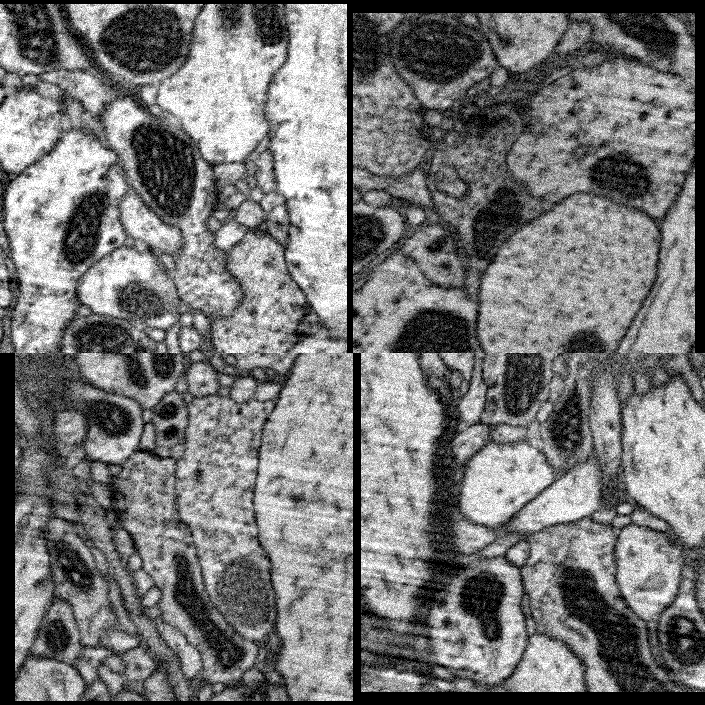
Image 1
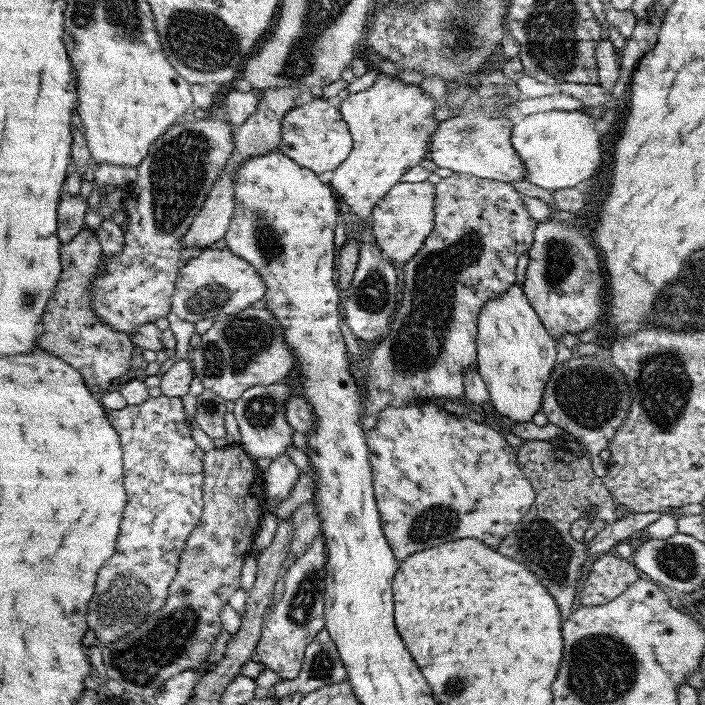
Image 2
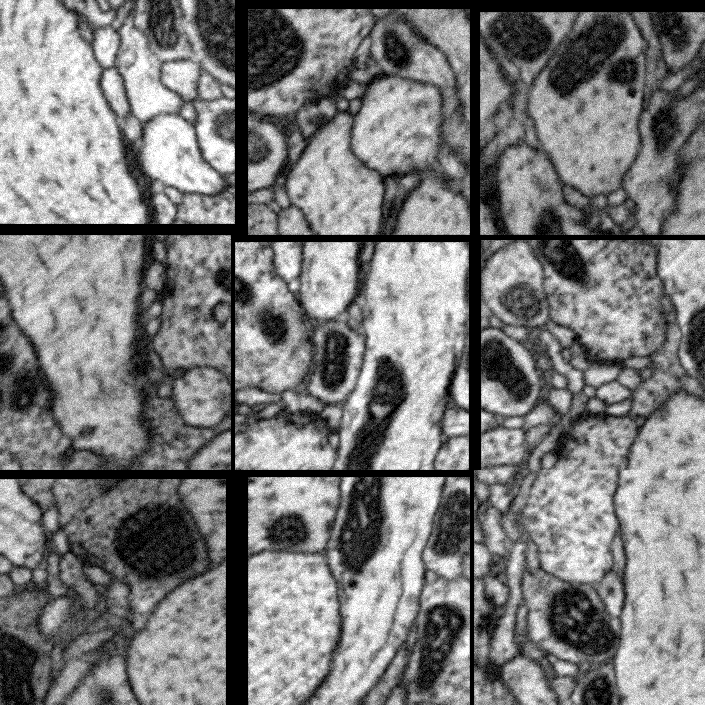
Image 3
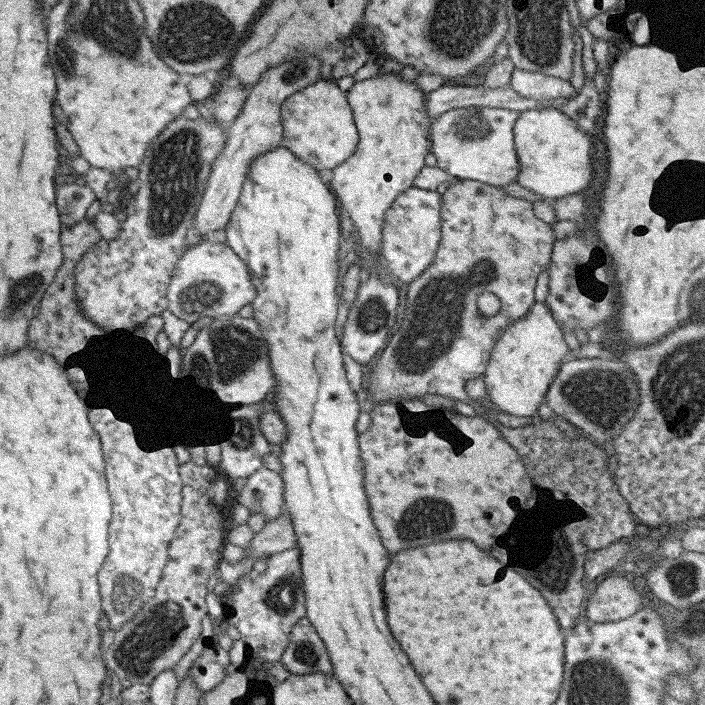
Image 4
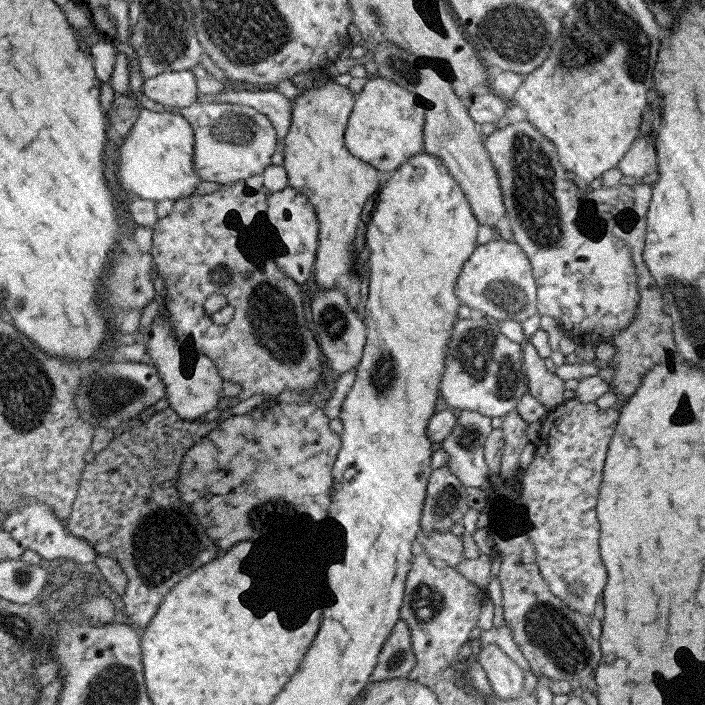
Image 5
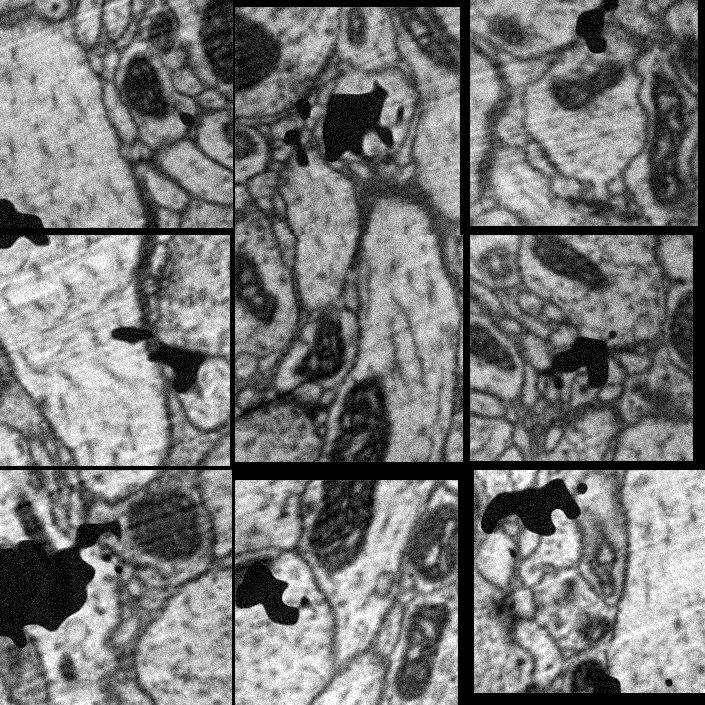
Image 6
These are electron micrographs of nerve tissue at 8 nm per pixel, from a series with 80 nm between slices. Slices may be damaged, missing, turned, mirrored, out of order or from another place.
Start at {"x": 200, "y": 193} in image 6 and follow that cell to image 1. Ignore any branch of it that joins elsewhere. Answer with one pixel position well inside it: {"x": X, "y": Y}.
{"x": 499, "y": 481}

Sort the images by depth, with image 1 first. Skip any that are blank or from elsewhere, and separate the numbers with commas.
1, 2, 4, 5, 3, 6

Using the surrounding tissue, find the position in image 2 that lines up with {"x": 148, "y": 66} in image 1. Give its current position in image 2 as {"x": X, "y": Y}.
{"x": 200, "y": 69}

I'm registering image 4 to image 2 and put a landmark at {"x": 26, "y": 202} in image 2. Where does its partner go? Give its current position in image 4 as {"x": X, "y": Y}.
{"x": 26, "y": 198}

